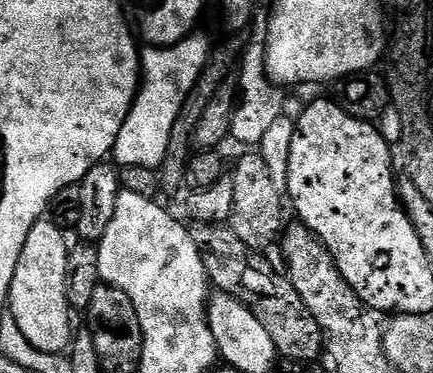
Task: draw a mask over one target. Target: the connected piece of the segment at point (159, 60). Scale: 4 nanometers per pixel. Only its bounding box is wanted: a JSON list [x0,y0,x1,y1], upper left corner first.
[111,34,211,169]

